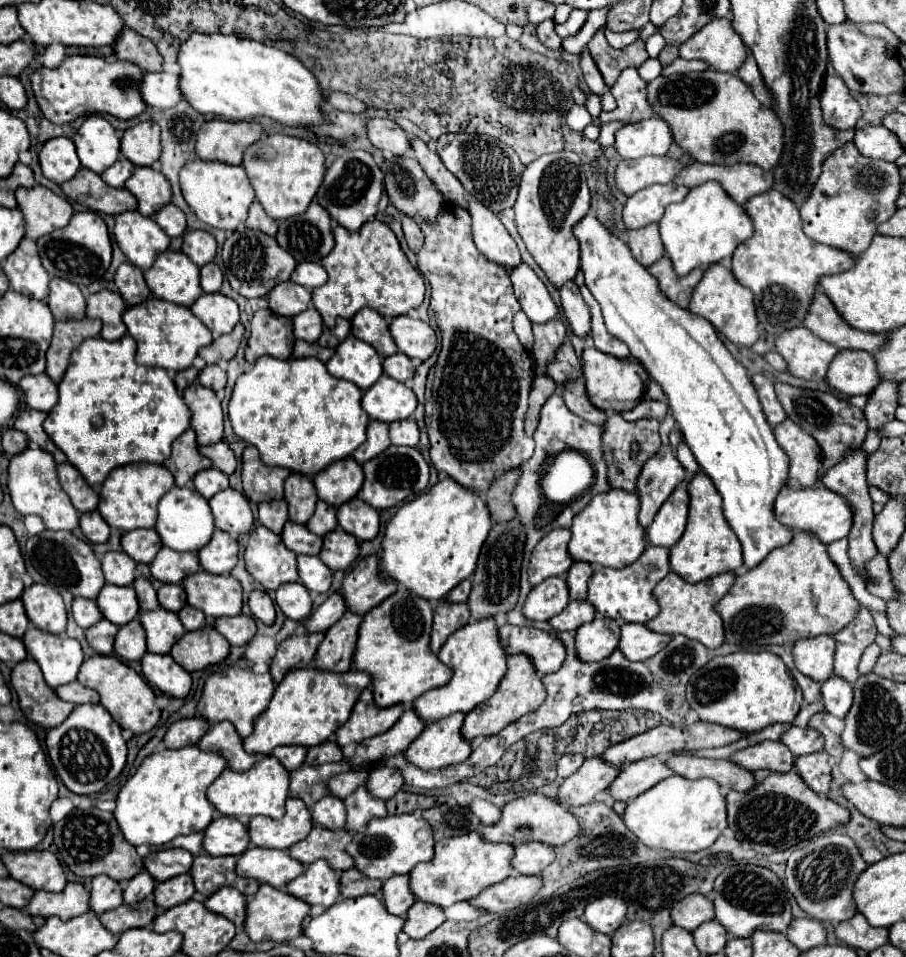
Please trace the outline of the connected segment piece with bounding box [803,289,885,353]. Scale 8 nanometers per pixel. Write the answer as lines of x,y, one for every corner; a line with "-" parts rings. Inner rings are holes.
817,289
811,301
803,325
813,335
835,345
837,349
863,349
873,353
873,349
877,349
877,345
885,341
885,337
877,337
877,333
857,333
855,329
849,329
849,325
845,325
845,321
837,317
833,303
821,289

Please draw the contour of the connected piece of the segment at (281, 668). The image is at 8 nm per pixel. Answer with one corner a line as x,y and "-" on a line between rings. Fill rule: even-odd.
305,633
305,635
281,641
277,655
273,657
271,669
269,669
273,681
279,683
293,669
311,667
315,651
321,641
323,641
323,633
315,633
315,635

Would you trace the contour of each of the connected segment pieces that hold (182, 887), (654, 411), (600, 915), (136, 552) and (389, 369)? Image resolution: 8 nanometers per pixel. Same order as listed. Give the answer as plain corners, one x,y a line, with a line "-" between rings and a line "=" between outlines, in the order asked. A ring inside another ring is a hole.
179,875
169,881
157,883
155,891
153,891
155,905
163,907
163,909
171,909
175,905
189,901
193,893
195,893
195,889
193,889
193,881
189,881
189,875
=
643,399
635,409
621,413
627,421
639,421
639,419
657,419
663,421
663,417
667,415
667,405
663,401
651,401
651,399
=
603,897
585,907
585,923
599,933
613,935
617,927
623,925
627,907
617,897
=
135,529
123,533
121,547
137,563
151,563
157,551
163,547
163,543
155,529
=
395,353
395,355
383,359
383,371
385,371
389,377
393,377
395,381
405,383
409,377
413,377
415,367
411,365
411,359
409,359
407,355

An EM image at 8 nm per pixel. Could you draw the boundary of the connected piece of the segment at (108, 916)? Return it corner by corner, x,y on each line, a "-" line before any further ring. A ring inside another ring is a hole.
121,905
119,909
111,909
109,913
99,915
105,929
109,929
113,935
121,935
127,929
135,927
151,927
155,919
155,907
149,905
147,909
135,909
131,905

